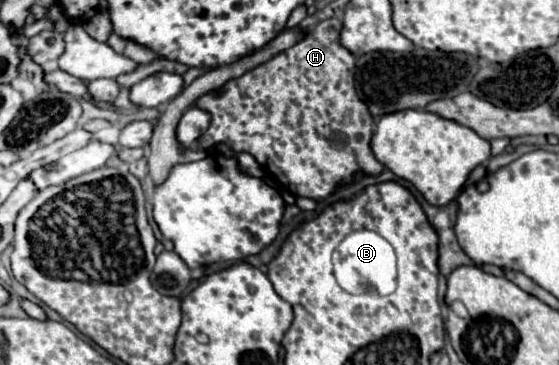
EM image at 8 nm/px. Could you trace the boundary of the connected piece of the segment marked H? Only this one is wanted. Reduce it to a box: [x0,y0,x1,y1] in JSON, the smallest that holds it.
[195,18,383,200]

